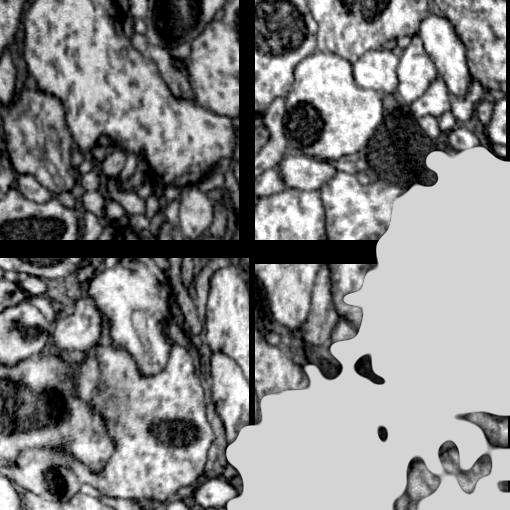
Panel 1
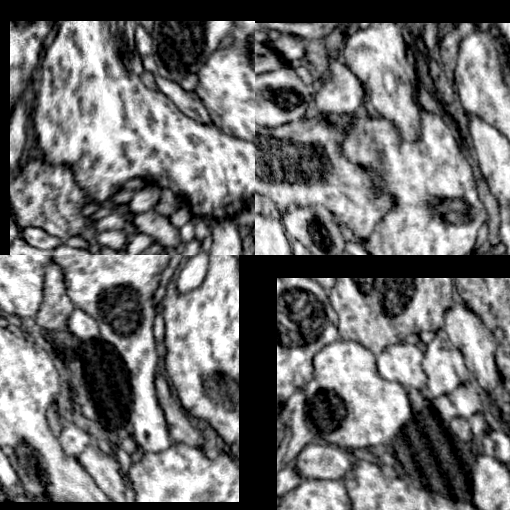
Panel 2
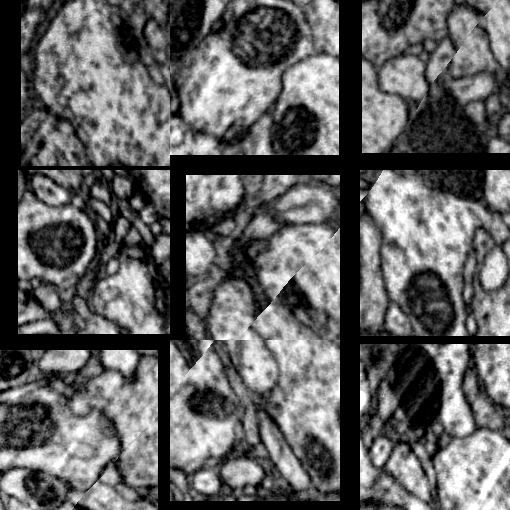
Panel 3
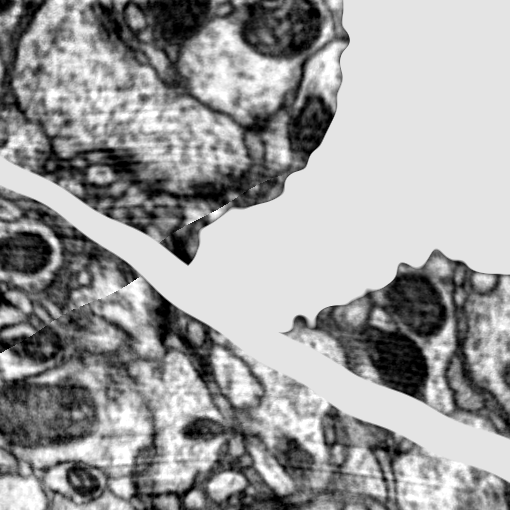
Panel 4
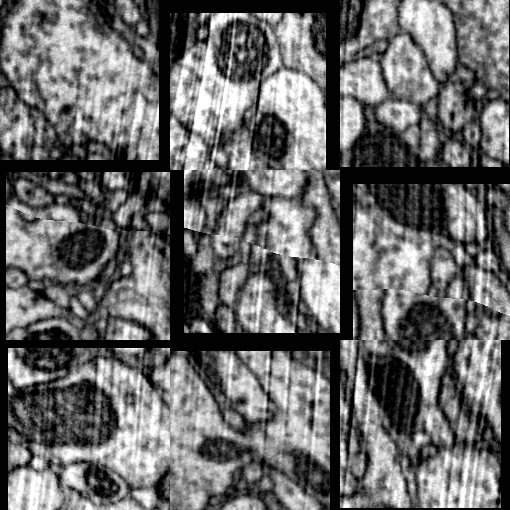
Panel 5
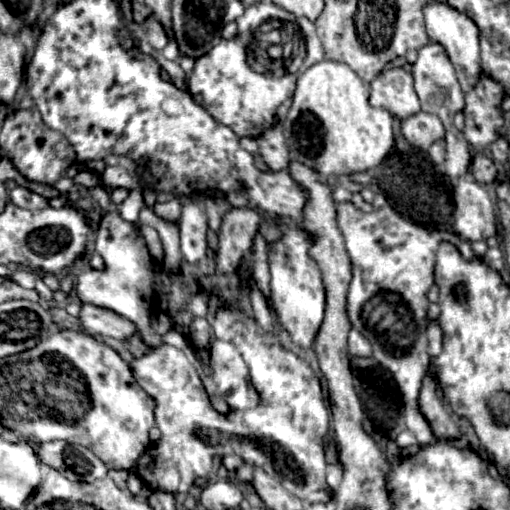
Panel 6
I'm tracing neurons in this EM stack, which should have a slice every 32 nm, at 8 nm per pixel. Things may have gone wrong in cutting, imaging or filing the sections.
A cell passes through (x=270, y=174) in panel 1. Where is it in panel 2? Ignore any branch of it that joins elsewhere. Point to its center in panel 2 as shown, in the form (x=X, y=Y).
(x=284, y=481)

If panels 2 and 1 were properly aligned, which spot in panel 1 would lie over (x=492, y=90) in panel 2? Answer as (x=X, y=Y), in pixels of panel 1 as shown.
(x=236, y=324)

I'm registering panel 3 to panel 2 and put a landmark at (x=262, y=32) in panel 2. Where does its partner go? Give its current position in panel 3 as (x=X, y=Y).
(x=26, y=281)

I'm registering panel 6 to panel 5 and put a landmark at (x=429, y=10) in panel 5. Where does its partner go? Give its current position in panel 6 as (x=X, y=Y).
(x=456, y=24)

